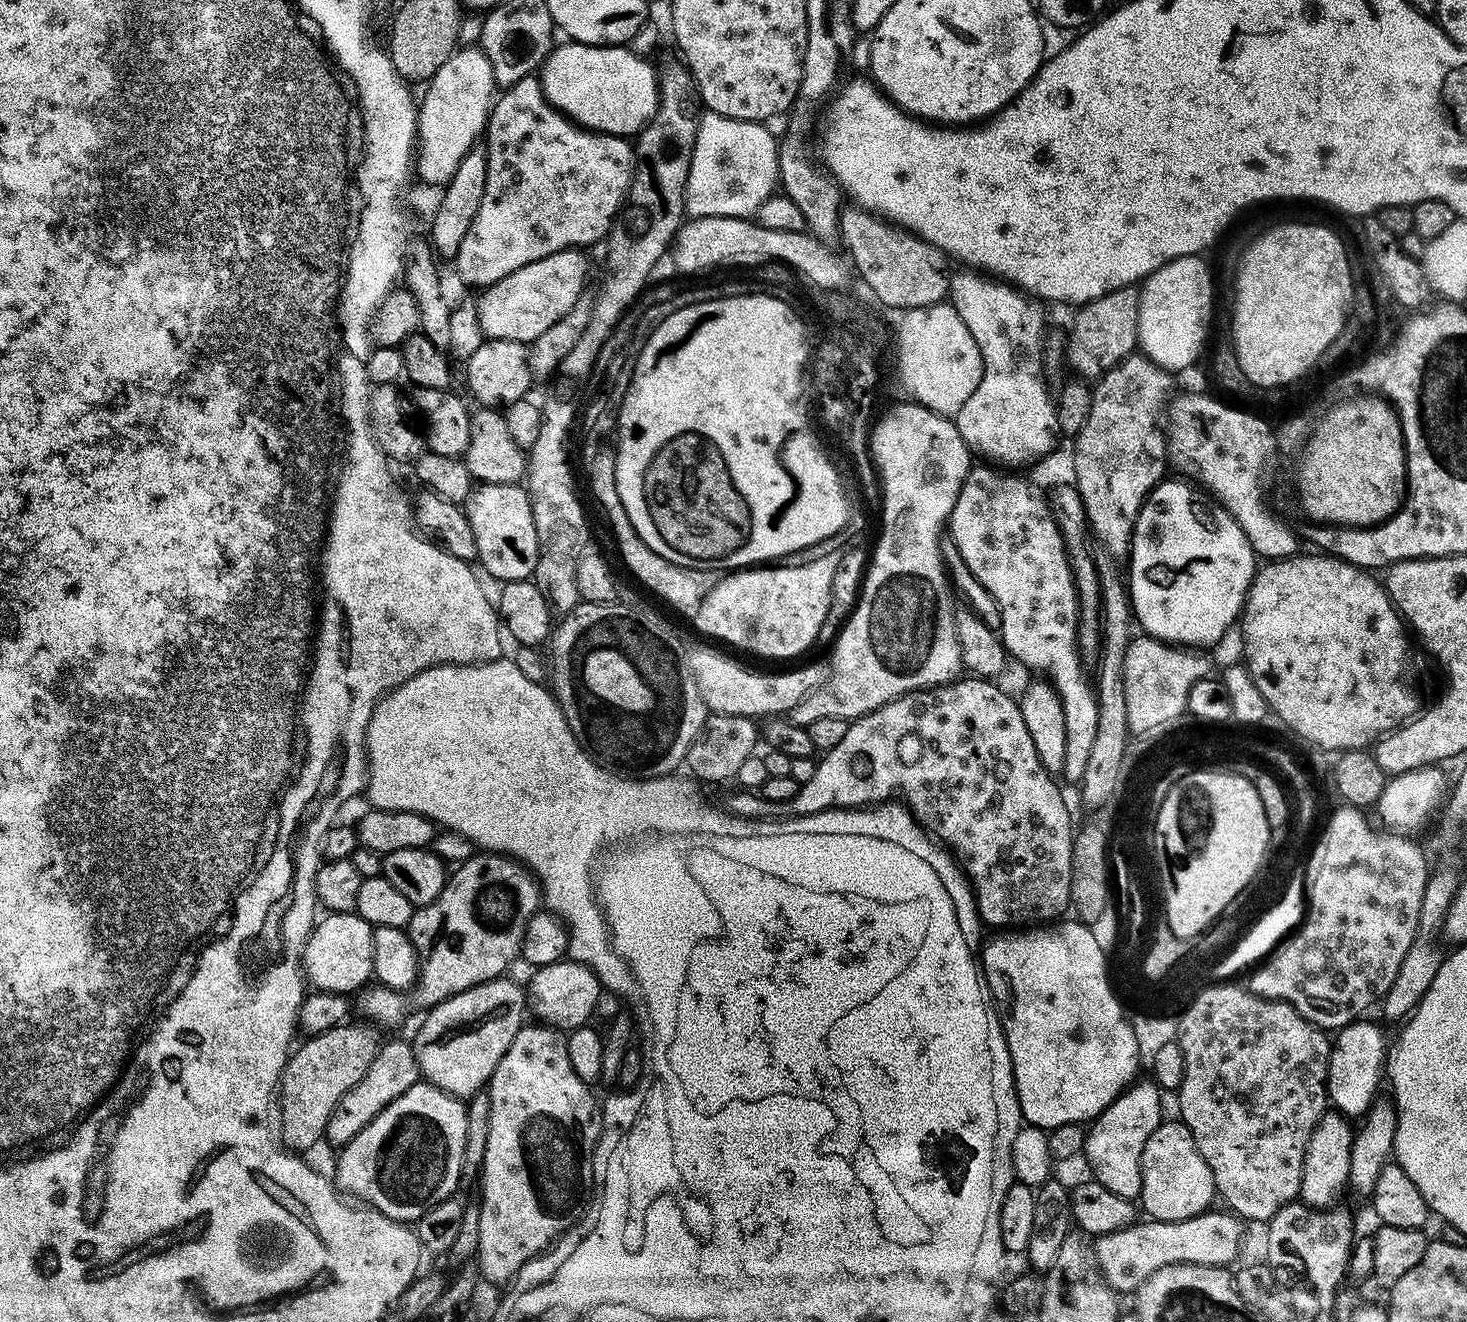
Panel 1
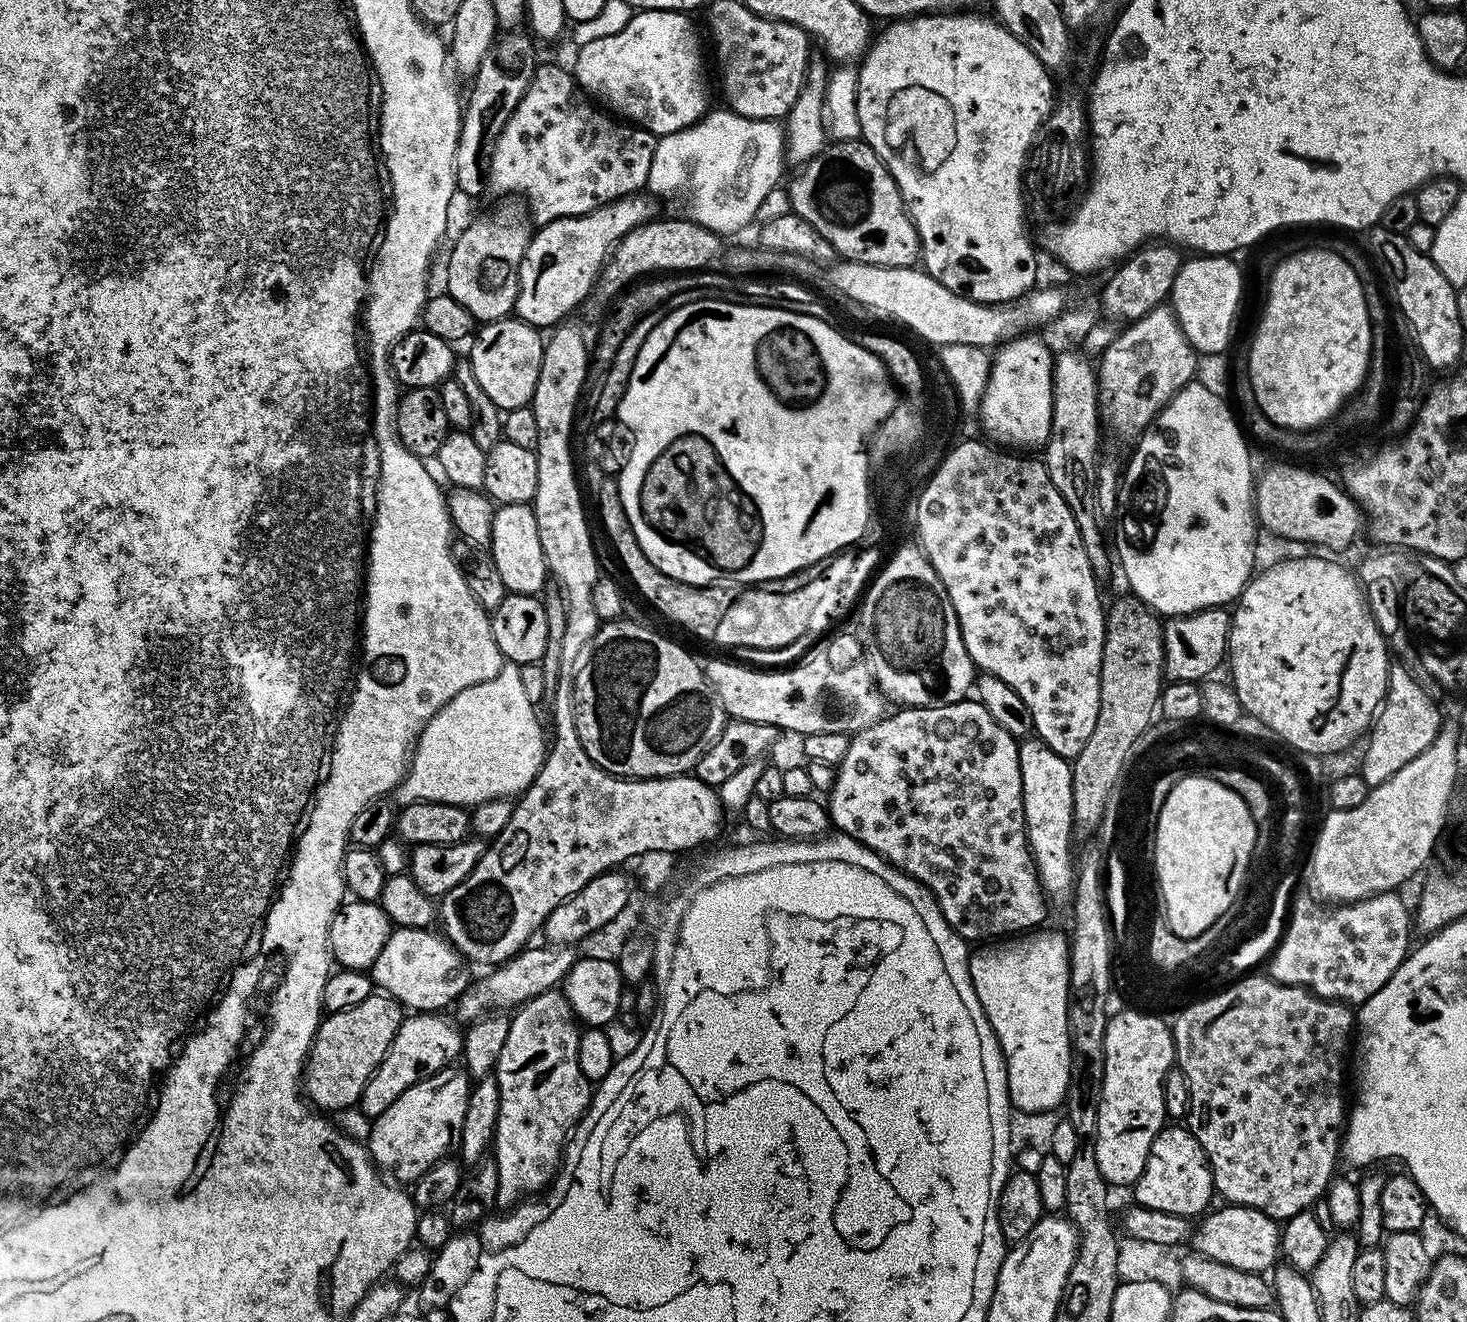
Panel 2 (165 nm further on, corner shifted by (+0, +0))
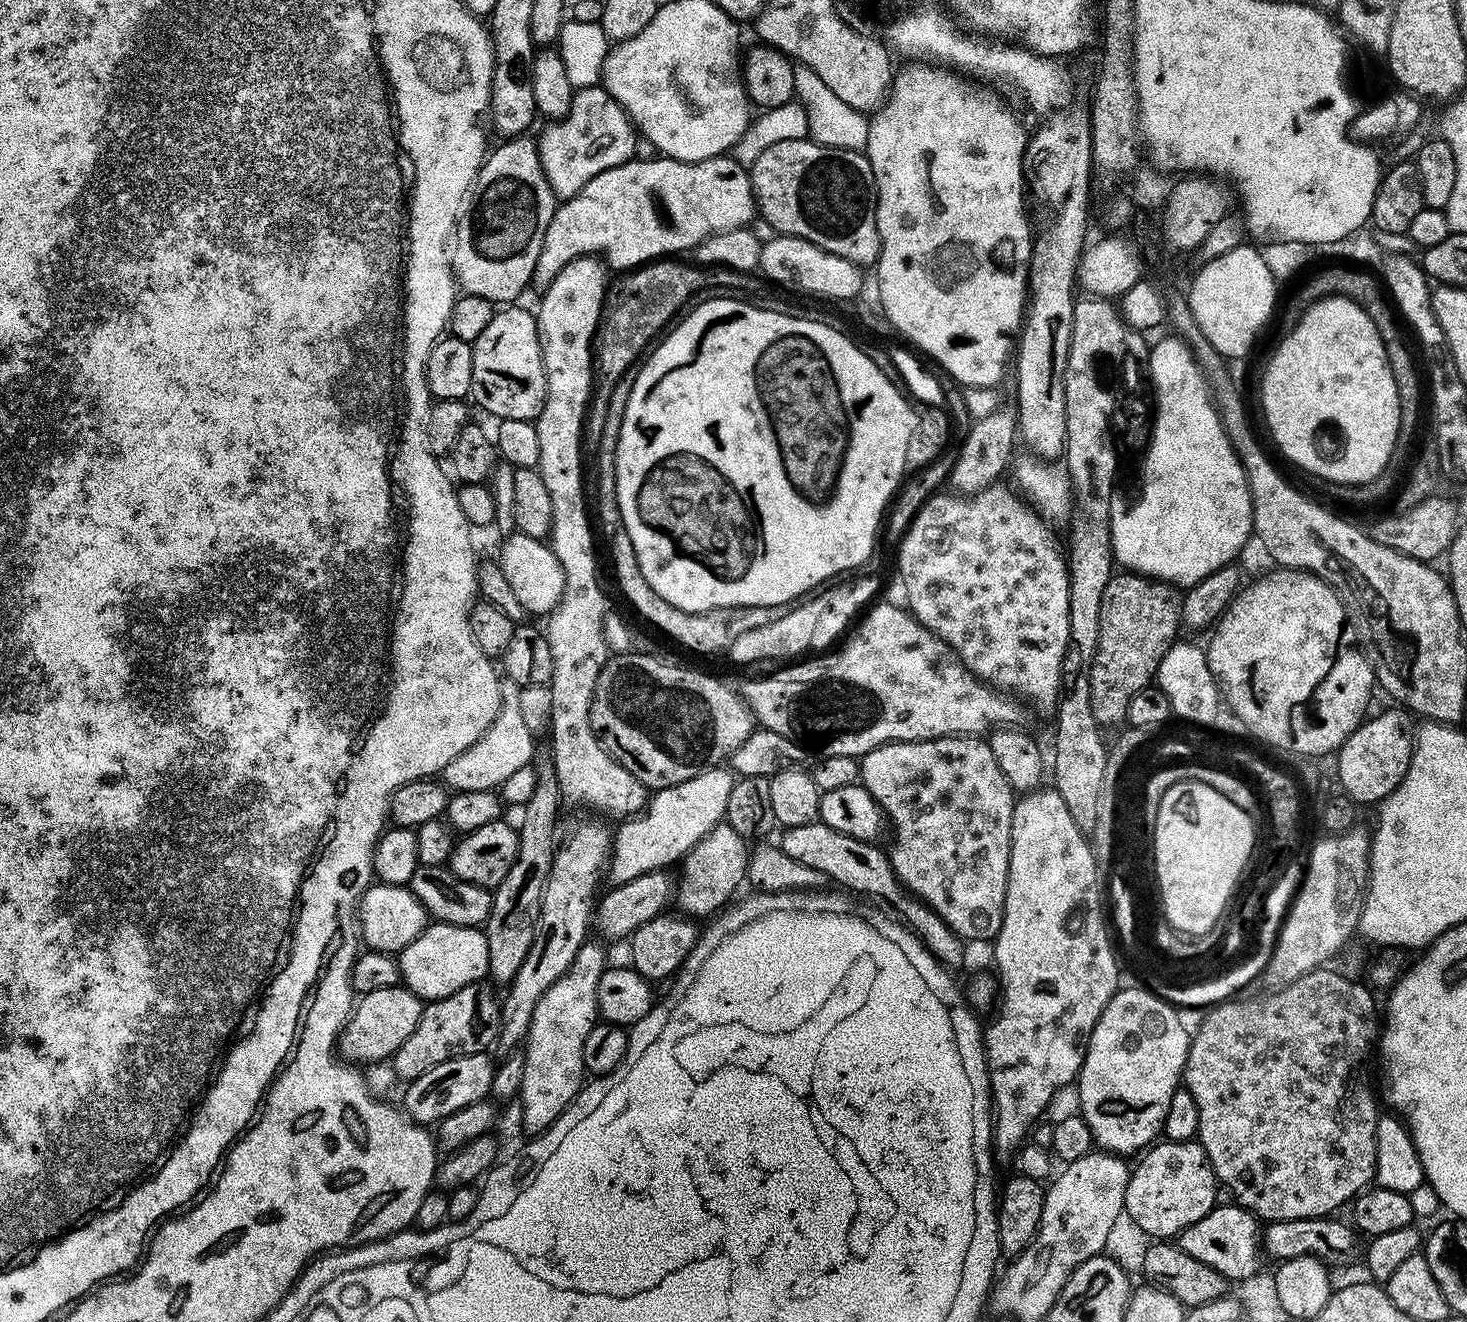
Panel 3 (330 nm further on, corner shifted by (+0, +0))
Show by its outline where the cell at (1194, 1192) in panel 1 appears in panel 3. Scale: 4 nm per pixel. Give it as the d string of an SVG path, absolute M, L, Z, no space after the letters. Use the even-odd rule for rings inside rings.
M1196 1140L1156 1142L1140 1158L1128 1178L1124 1211L1149 1238L1179 1237L1186 1226L1198 1222L1198 1218L1206 1218L1208 1211L1217 1207L1216 1174L1203 1146Z

